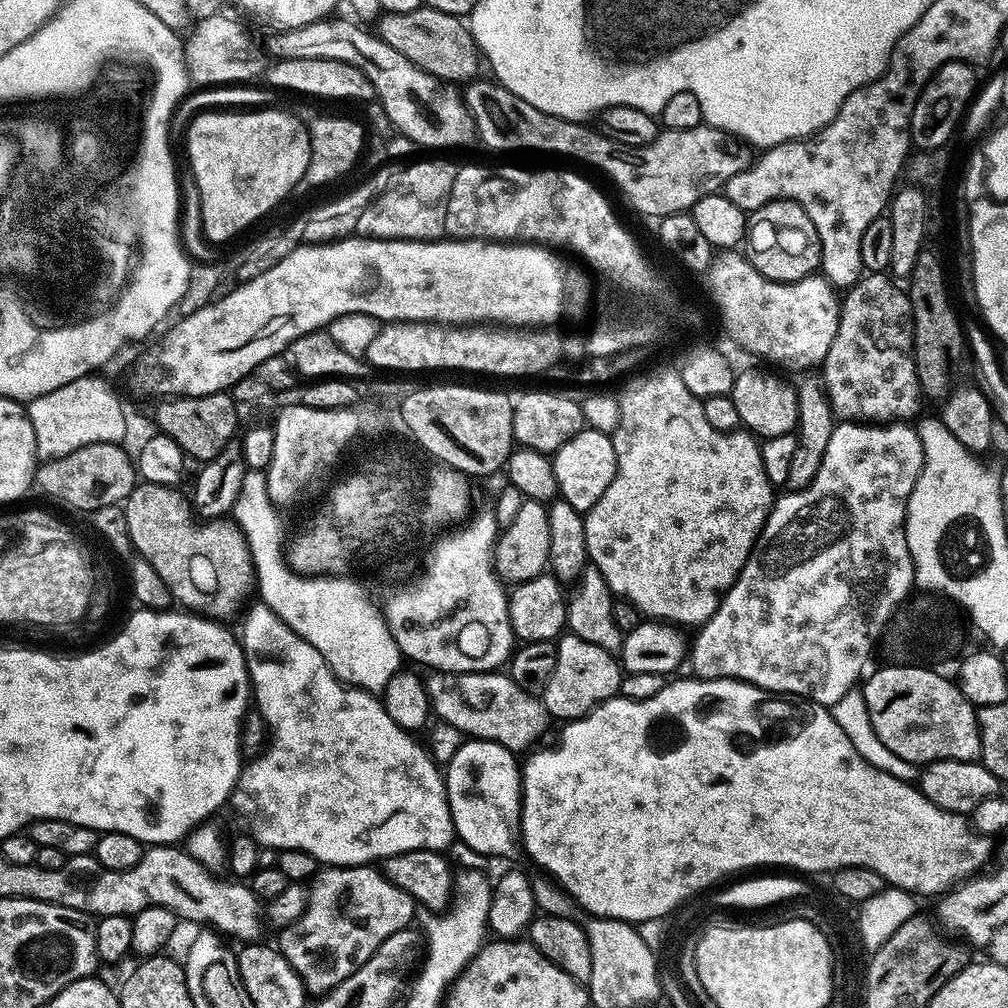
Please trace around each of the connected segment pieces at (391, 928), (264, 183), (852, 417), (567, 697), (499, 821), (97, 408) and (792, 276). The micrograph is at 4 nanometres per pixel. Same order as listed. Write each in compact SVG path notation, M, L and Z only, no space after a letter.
M328 866L315 877L310 888L308 906L300 920L287 925L280 932L282 934L278 947L280 953L290 962L290 966L294 966L305 989L309 993L323 994L354 974L378 950L378 946L381 946L386 938L390 938L390 934L398 934L398 930L409 927L413 923L412 915L415 912L418 912L418 905L412 895L399 888L394 881L389 880L379 867L338 868Z
M261 107L259 110L207 110L195 115L191 123L186 128L186 140L188 136L188 164L192 167L190 176L196 180L198 194L200 195L200 216L203 235L207 237L213 245L220 244L223 240L228 240L231 236L239 234L243 228L248 228L259 216L264 216L275 204L283 202L287 196L291 197L295 190L295 184L303 178L306 170L310 166L310 138L308 137L309 125L298 117L291 116L288 112L279 112L279 107Z
M869 272L861 275L860 281L853 284L843 295L840 306L840 321L838 322L838 334L834 334L834 342L830 342L830 350L826 354L822 365L822 377L827 387L828 399L830 400L832 411L841 421L844 422L880 422L885 418L912 418L920 408L922 393L918 374L916 373L916 363L912 357L914 350L914 318L912 317L912 303L907 291L903 287L899 288L895 279L889 278L883 272Z
M571 634L561 635L555 645L554 674L550 674L550 682L546 682L542 697L544 711L549 717L553 716L559 722L577 720L619 693L622 664L613 653Z
M465 739L446 765L444 785L448 788L452 827L459 843L461 840L480 856L512 856L516 848L518 852L522 764L517 753L498 742Z
M83 376L74 378L74 382L66 382L66 386L58 386L58 390L50 390L50 394L27 401L30 426L34 426L36 454L41 461L74 454L74 450L94 446L94 442L121 443L125 433L124 400L116 397L109 384L112 385L107 379Z
M775 200L751 213L746 233L747 255L767 280L789 284L813 275L820 268L818 230L806 210L793 200Z

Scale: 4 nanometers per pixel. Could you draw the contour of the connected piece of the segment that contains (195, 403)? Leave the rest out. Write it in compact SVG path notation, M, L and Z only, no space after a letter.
M215 392L214 394L206 394L205 396L181 396L179 398L164 398L159 401L160 404L154 413L155 427L161 433L168 435L181 448L185 457L192 456L199 462L207 462L225 447L233 443L232 435L236 432L236 410L238 404L232 399L228 392Z

